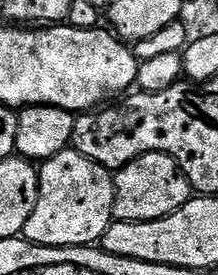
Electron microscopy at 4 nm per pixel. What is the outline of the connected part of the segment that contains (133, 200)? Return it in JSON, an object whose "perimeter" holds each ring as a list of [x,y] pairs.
{"perimeter":[[[144,153],[139,159],[116,170],[113,186],[113,216],[118,221],[154,221],[181,209],[190,199],[191,190],[185,172],[174,157],[165,153]]]}

